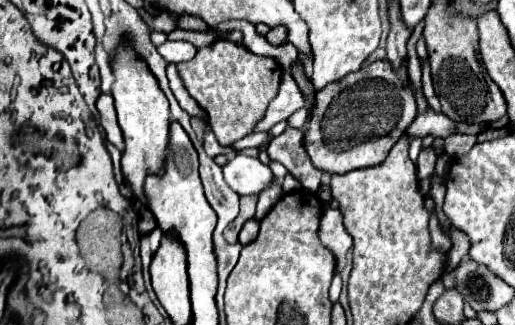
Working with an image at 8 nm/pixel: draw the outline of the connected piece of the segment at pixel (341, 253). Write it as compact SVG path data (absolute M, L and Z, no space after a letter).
M326 210L320 218L320 228L318 228L318 240L334 252L336 256L336 273L341 273L346 266L346 252L352 246L352 236L344 230L342 224L342 214L340 210Z

